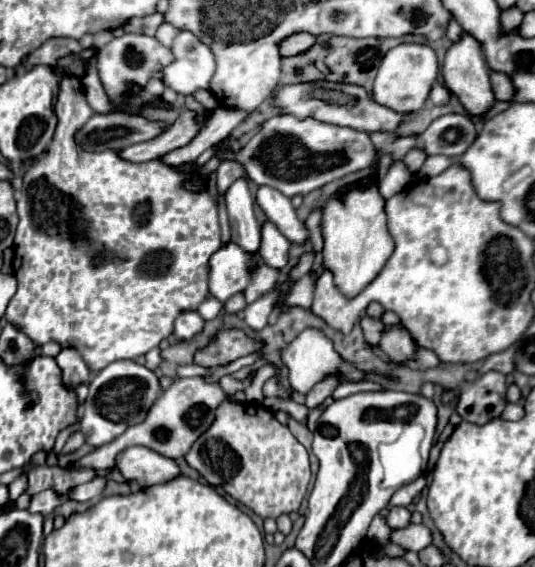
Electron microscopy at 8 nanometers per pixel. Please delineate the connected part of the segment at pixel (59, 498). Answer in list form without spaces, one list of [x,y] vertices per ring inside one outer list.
[[[43,490],[43,492],[39,492],[39,494],[35,494],[35,496],[31,498],[29,510],[47,516],[47,514],[51,514],[57,506],[61,506],[65,500],[67,500],[67,494],[57,494],[55,490]]]

